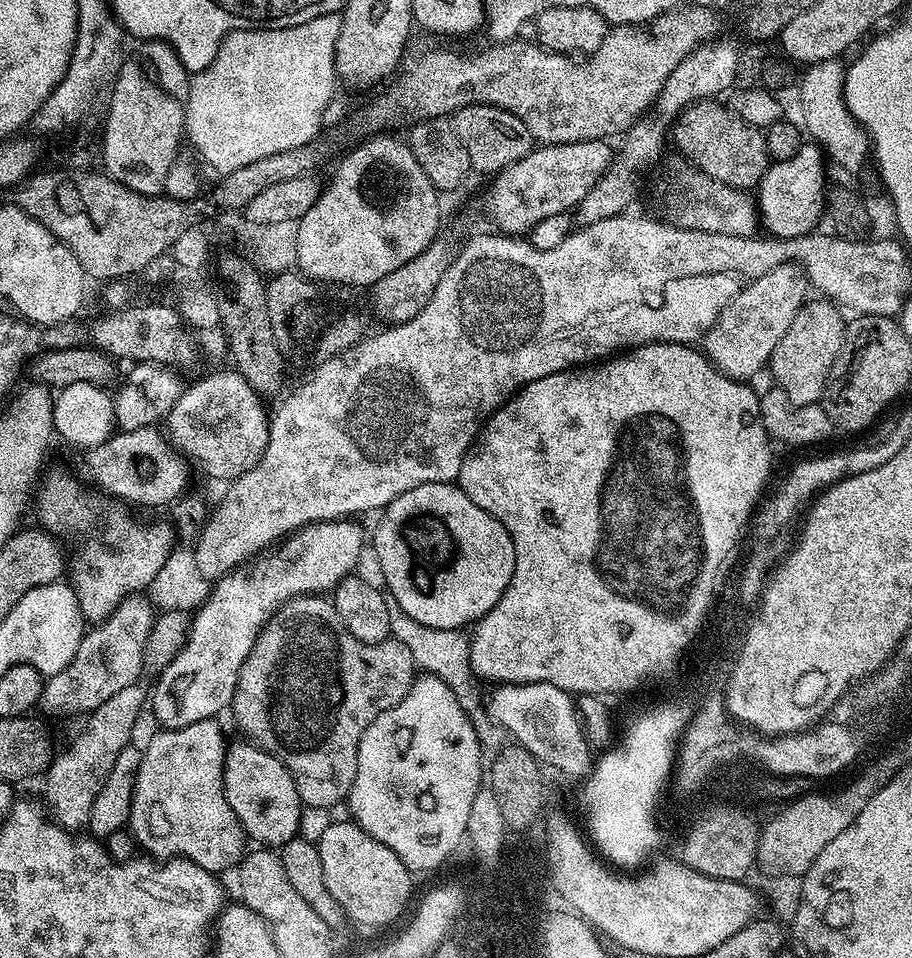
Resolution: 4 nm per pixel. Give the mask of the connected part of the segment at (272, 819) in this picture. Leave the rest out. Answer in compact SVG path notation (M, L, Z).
M229 743L224 754L224 793L226 794L226 802L230 802L230 810L234 810L238 822L245 830L247 839L249 841L257 840L255 842L257 845L282 846L286 842L297 839L302 805L296 784L292 780L291 774L288 773L288 768L279 758L257 748L255 744L243 743Z

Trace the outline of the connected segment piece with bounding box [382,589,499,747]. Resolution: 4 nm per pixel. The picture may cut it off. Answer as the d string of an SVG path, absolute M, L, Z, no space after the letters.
M388 589L382 590L382 599L385 602L386 611L389 612L391 639L406 646L406 650L410 651L410 654L414 657L417 669L447 682L458 698L459 704L463 706L464 712L471 718L477 735L483 738L483 745L485 747L494 745L494 747L497 747L499 742L494 734L498 730L495 725L490 724L489 717L486 715L483 695L480 696L474 687L468 686L466 676L472 670L469 666L469 646L471 644L469 637L461 629L436 628L415 622L414 618L410 618L402 610L397 598Z

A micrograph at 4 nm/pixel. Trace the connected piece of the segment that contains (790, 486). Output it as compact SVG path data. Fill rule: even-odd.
M880 442L873 443L872 448L852 448L849 452L836 452L833 456L816 456L813 460L804 460L801 464L796 464L792 468L792 473L788 476L788 481L780 488L780 493L773 498L772 504L768 504L764 509L761 507L760 521L756 524L756 540L762 547L768 548L776 539L780 532L776 528L784 528L787 524L792 524L801 519L802 513L815 501L816 497L824 490L820 487L820 480L833 480L838 483L848 476L856 476L859 472L868 471L868 464L882 466L880 460L886 462L887 449L883 449Z

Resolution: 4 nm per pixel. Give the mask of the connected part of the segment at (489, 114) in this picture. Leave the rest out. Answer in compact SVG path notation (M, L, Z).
M468 105L454 113L451 122L466 150L469 169L473 173L497 175L528 156L534 146L530 132L517 116L490 105Z

